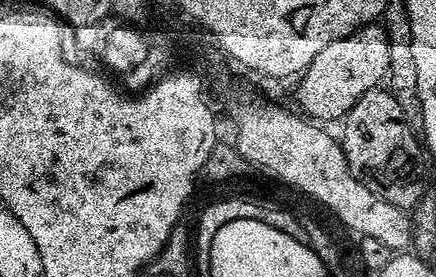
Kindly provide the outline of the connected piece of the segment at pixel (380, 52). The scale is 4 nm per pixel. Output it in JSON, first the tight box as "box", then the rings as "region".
{"box":[297,25,390,125],"region":[[[382,25],[361,27],[340,41],[332,41],[332,45],[324,45],[324,49],[316,53],[312,65],[308,65],[297,80],[297,110],[322,125],[332,120],[346,110],[358,95],[373,91],[389,76],[389,45],[390,39]]]}

